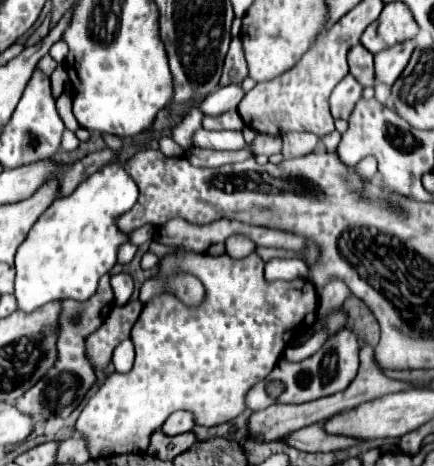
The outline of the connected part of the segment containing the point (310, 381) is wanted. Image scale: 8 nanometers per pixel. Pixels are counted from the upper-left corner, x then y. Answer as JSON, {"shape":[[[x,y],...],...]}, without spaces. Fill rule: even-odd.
{"shape":[[[346,330],[330,336],[326,340],[326,344],[310,358],[302,360],[302,362],[288,362],[288,360],[280,360],[274,370],[270,372],[270,378],[264,382],[254,384],[248,390],[248,396],[244,400],[246,410],[250,412],[258,412],[268,408],[270,404],[304,404],[304,402],[312,402],[316,398],[324,398],[330,394],[336,394],[340,390],[344,390],[356,376],[358,372],[358,344],[354,336],[346,336]],[[270,380],[278,380],[284,384],[284,392],[278,398],[272,398],[266,392],[266,384]]]}

